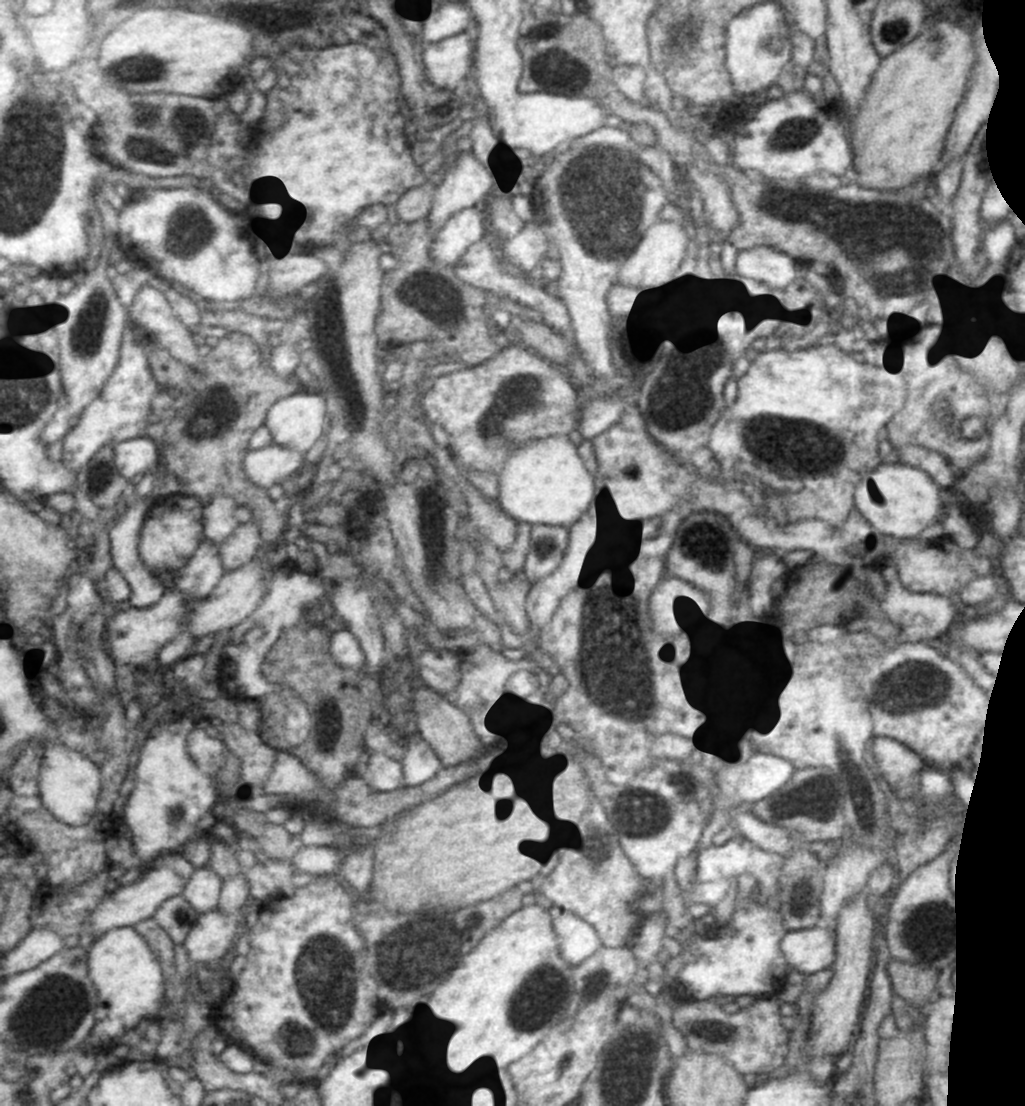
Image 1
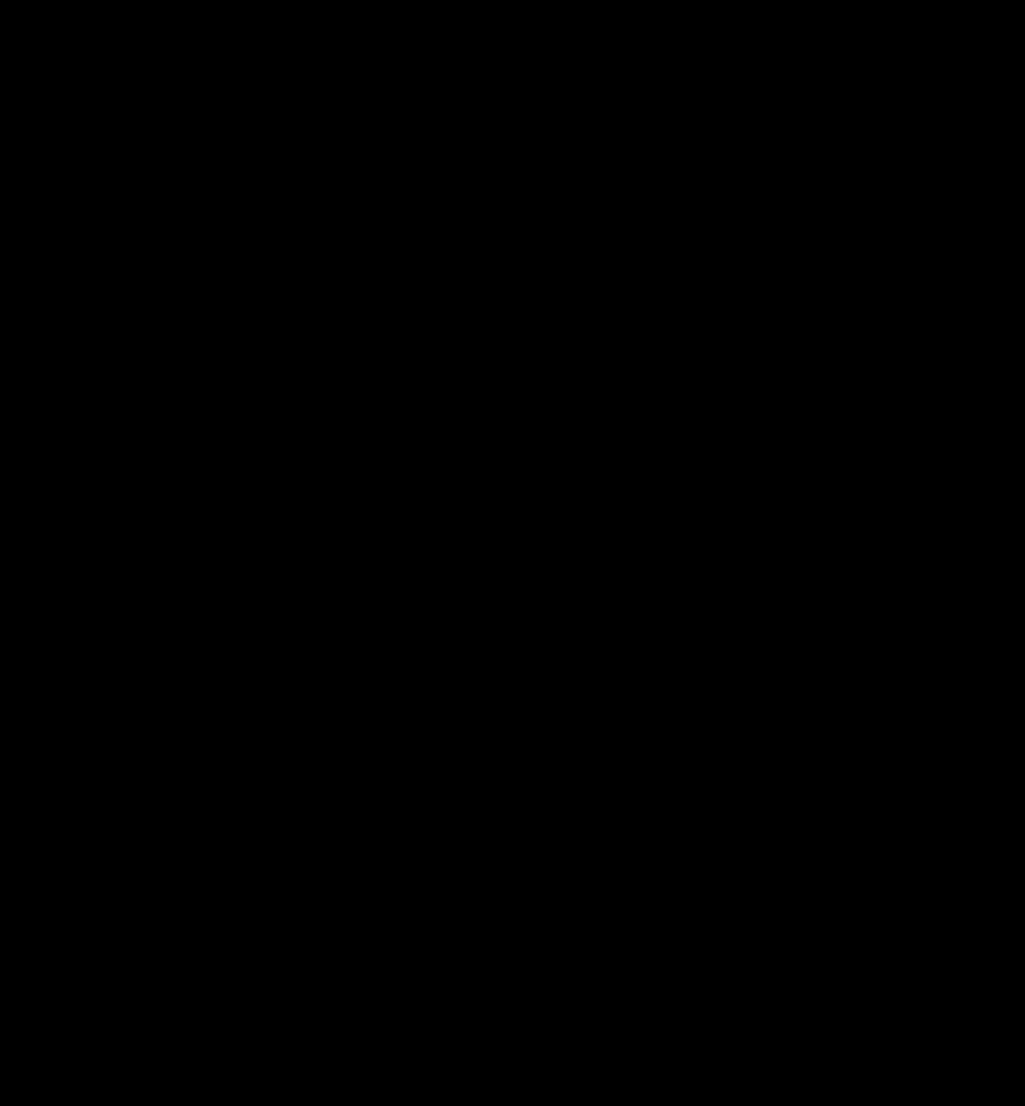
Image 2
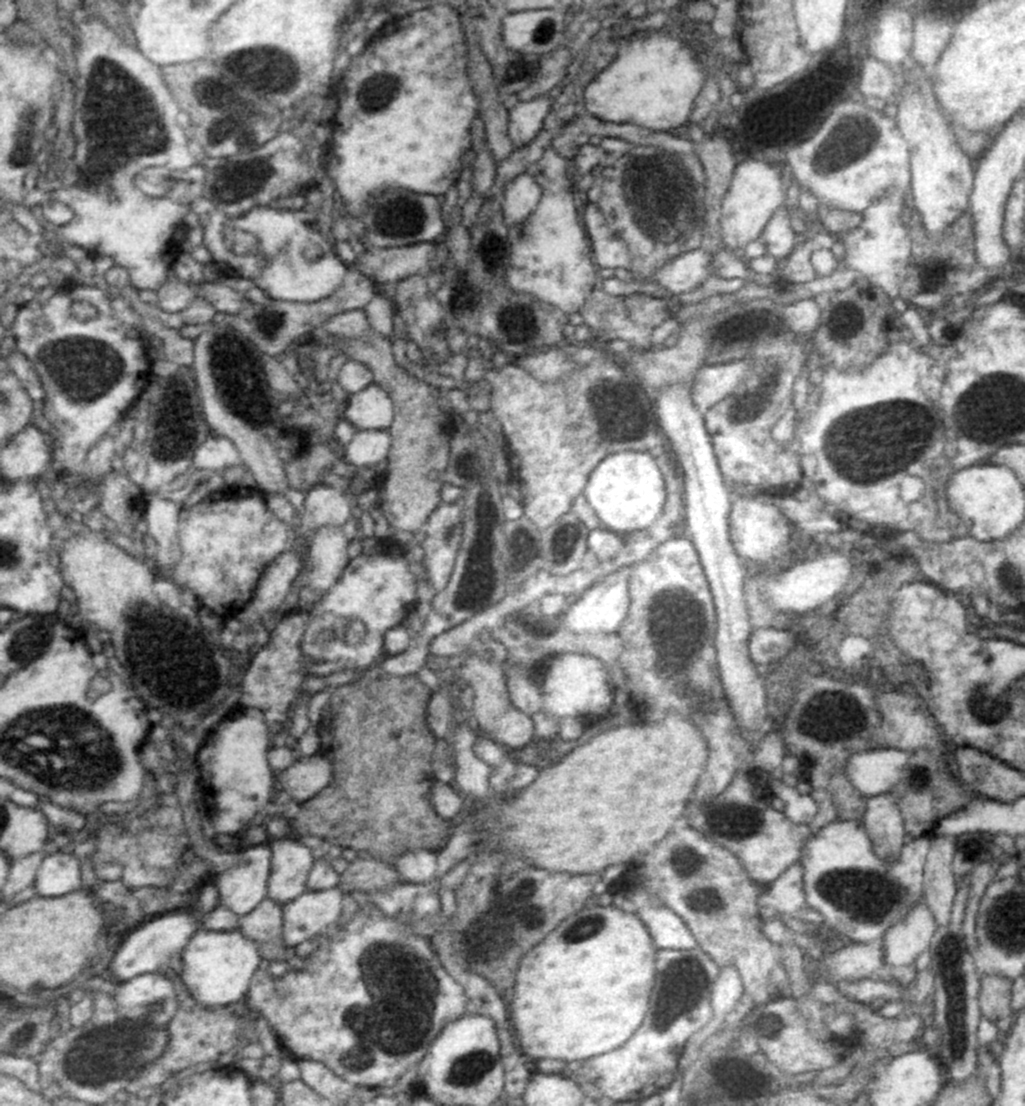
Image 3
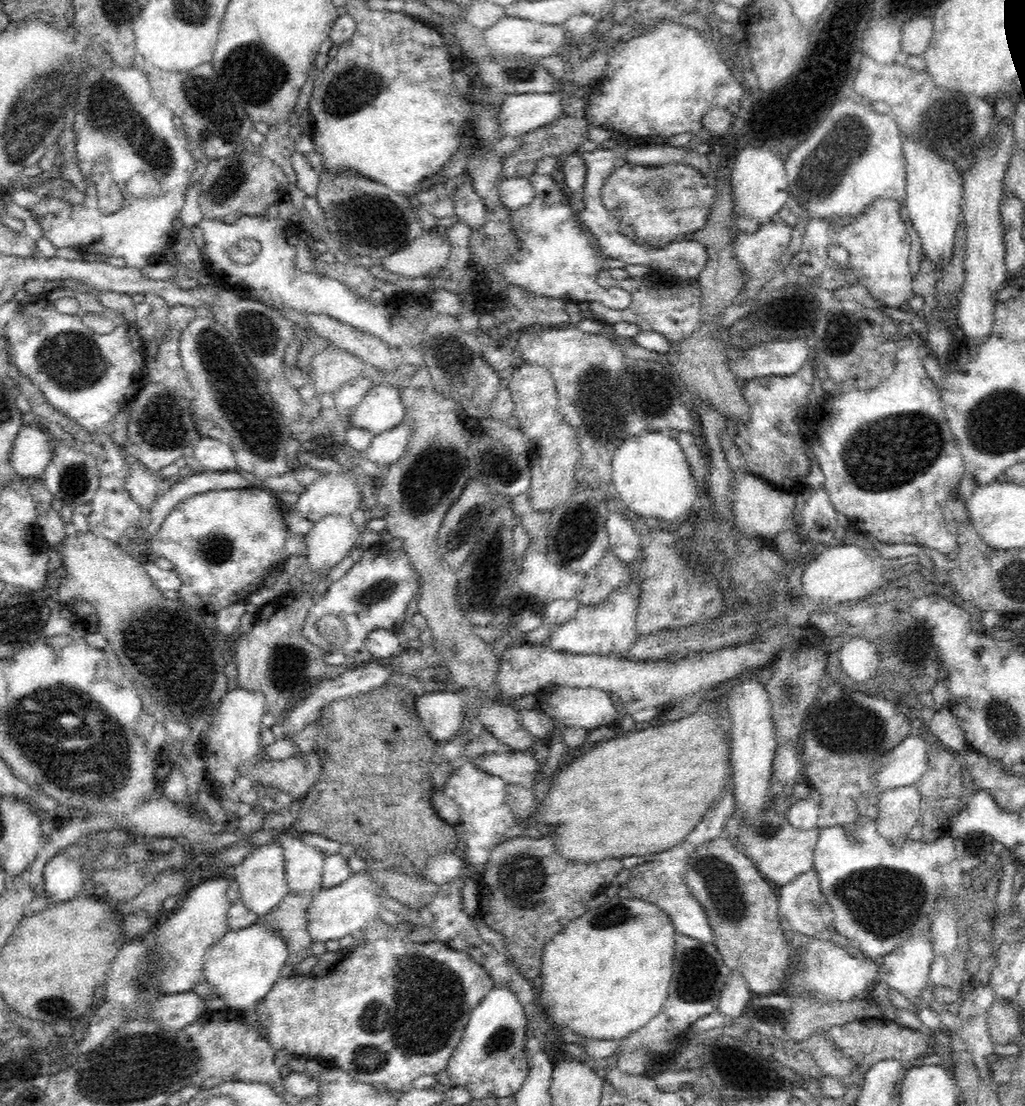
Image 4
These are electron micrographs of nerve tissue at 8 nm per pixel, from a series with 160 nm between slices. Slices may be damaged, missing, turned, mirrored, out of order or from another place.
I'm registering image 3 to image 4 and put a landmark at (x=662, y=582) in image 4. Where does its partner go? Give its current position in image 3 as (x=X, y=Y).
(x=646, y=585)

